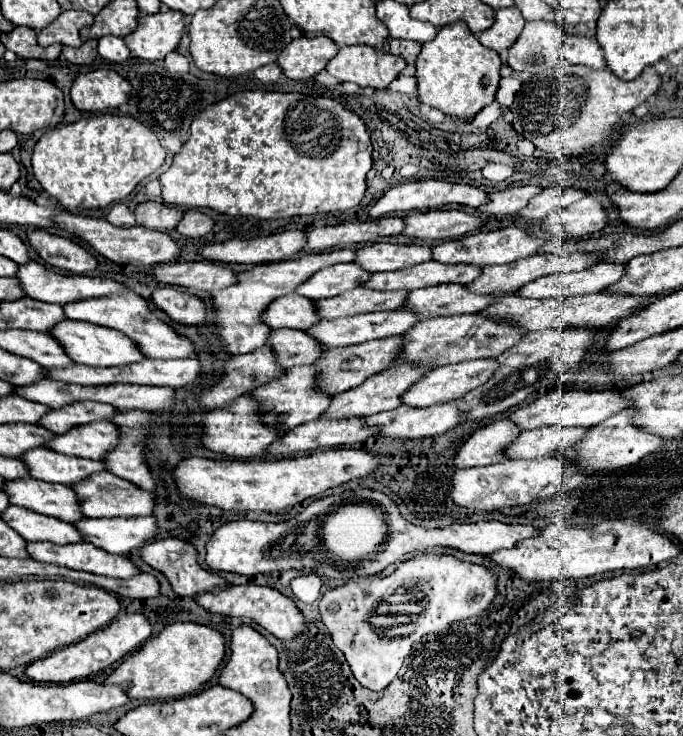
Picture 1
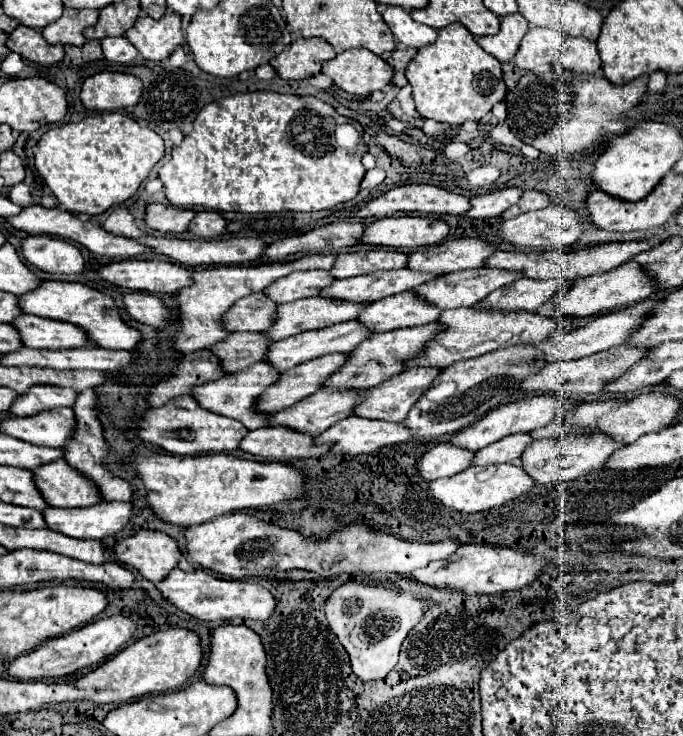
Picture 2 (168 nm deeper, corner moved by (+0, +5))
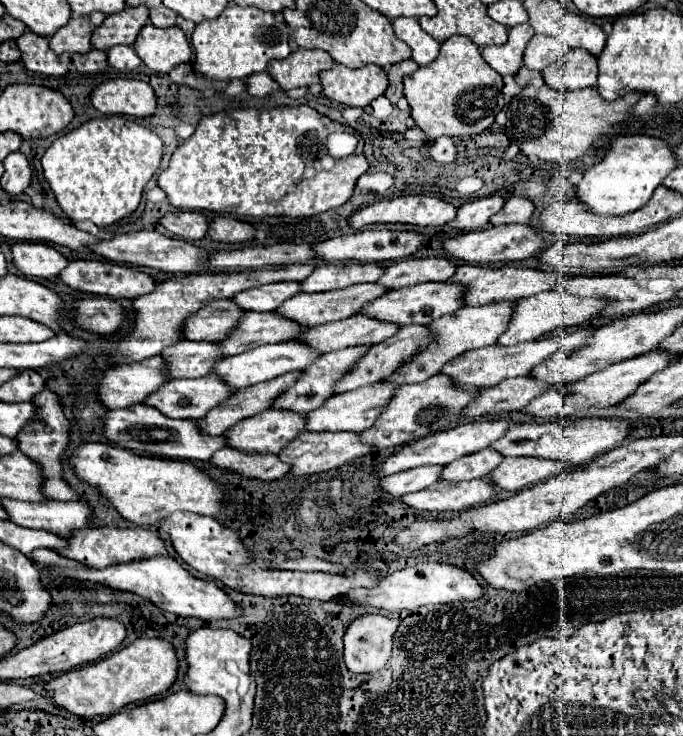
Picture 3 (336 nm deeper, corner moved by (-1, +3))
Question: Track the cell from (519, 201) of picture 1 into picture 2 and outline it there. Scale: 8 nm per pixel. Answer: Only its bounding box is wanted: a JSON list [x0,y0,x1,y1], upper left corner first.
[467,188,521,218]

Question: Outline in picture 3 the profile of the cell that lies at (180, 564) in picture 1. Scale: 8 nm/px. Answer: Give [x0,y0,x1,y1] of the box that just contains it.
[68,528,168,568]

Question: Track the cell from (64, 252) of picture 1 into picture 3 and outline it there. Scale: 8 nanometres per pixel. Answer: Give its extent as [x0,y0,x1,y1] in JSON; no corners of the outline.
[12,242,70,278]

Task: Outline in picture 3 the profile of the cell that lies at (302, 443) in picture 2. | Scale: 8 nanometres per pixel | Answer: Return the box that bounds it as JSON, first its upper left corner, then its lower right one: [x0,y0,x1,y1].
[212,446,290,480]

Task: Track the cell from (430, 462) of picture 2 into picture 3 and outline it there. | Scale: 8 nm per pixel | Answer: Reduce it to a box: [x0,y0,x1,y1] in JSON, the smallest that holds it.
[380,464,444,496]

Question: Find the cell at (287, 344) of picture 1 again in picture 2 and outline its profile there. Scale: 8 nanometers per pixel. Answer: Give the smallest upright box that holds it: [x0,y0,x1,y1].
[209,332,271,374]

